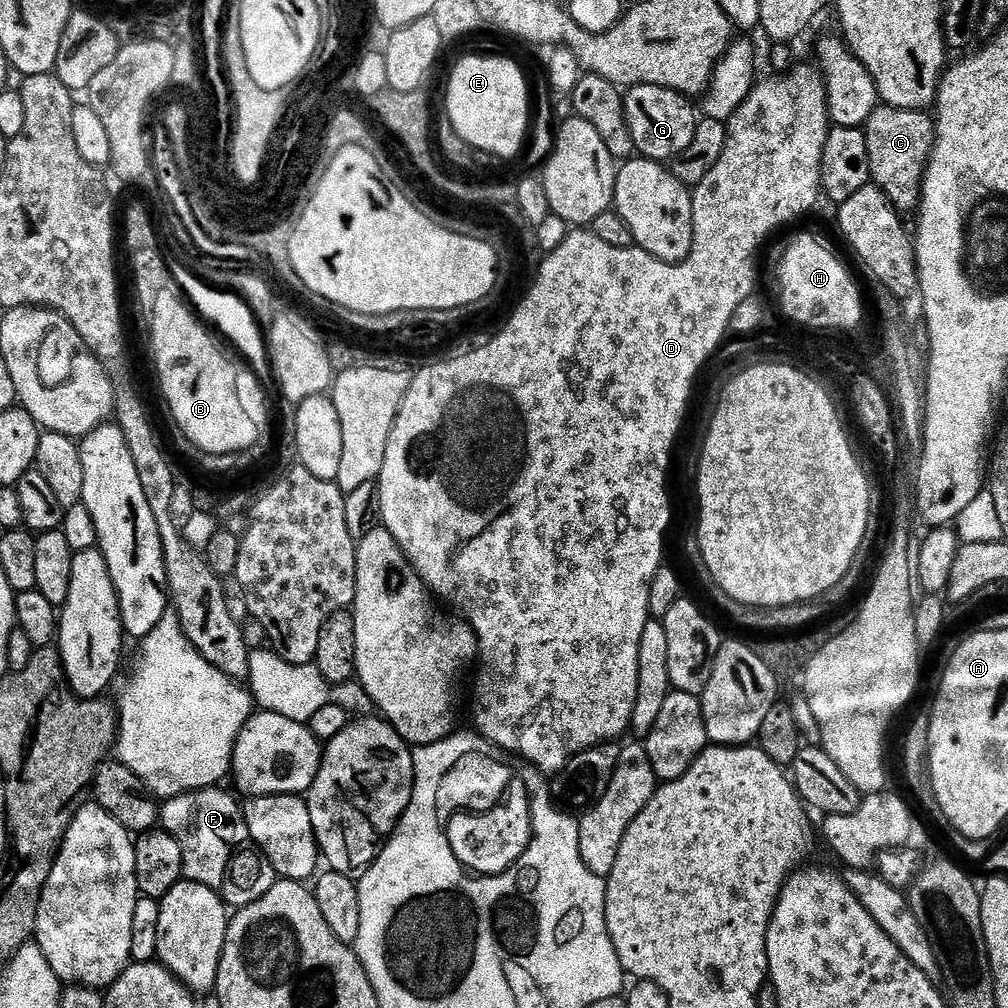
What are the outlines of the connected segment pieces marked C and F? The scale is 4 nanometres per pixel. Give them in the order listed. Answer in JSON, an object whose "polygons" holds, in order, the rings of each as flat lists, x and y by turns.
{"polygons":[[[879,104,863,125,869,151,871,181,899,213,905,214,919,203,924,173,936,144,938,130,929,113,921,109,896,108]],[[213,786,183,792,180,796,165,799,158,812,163,831,176,840,181,851,183,879,192,880,211,890,219,890,222,886,232,853,249,843,241,805,236,805,232,797,218,789]]]}

